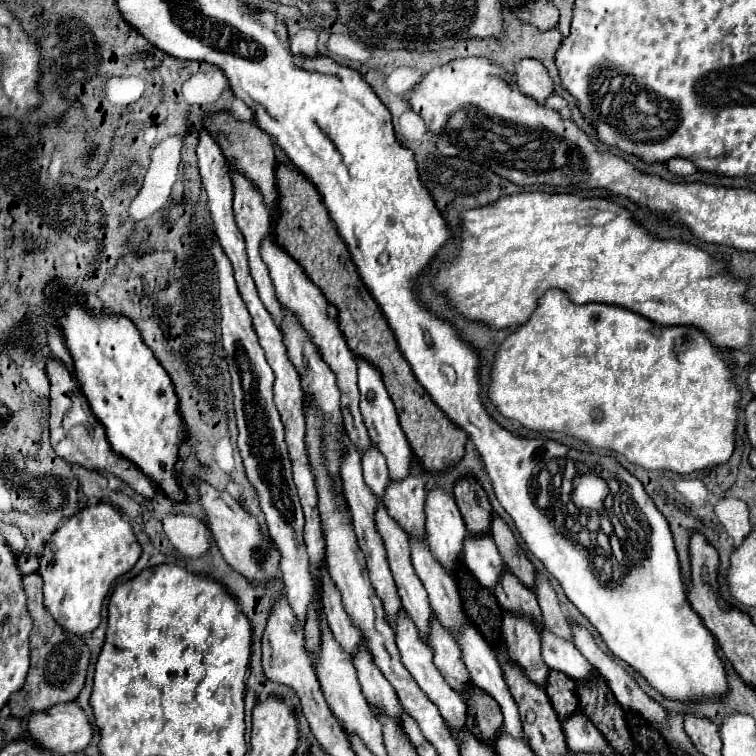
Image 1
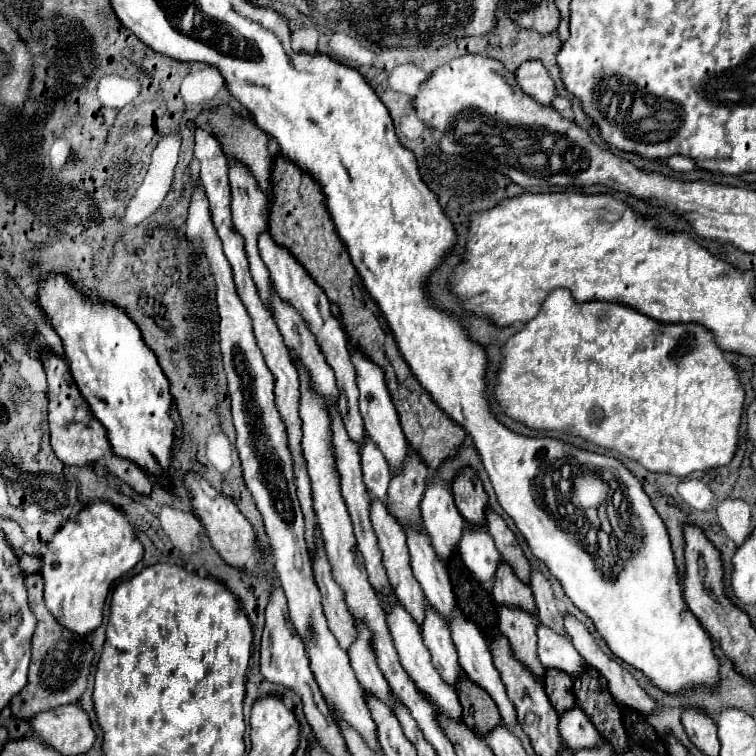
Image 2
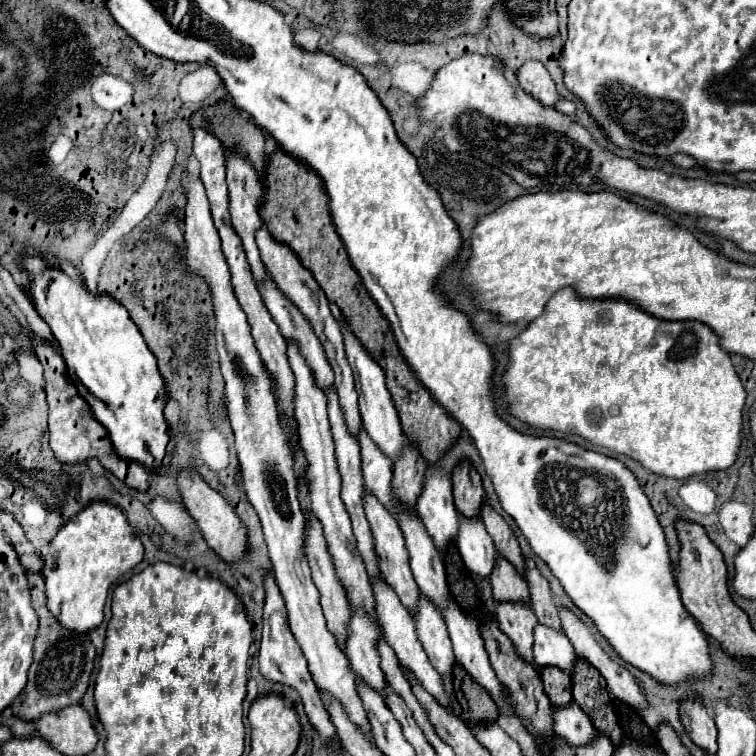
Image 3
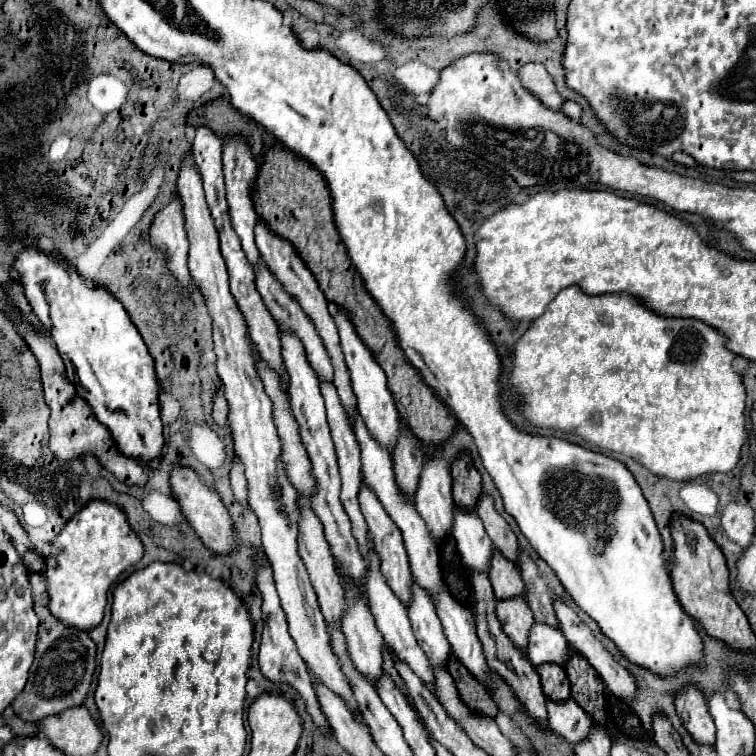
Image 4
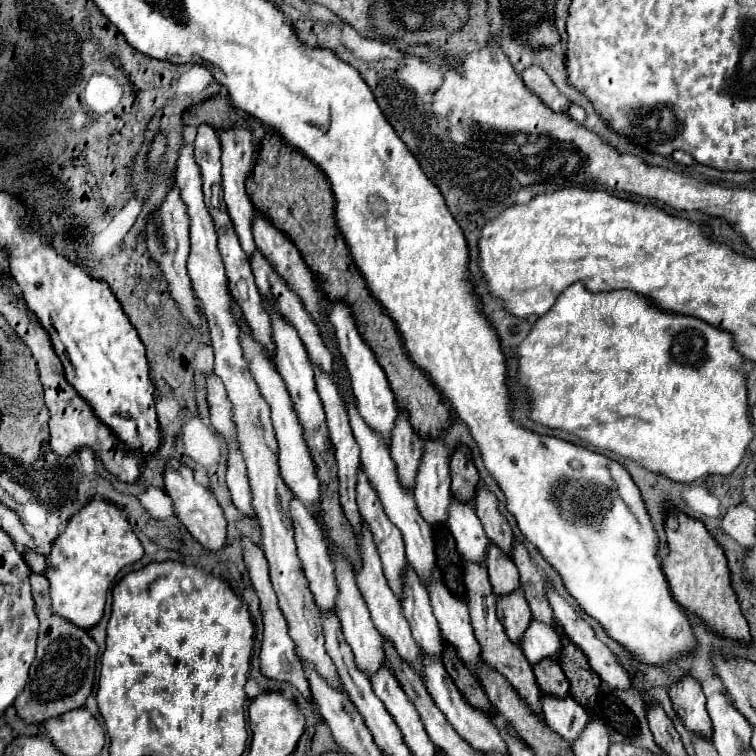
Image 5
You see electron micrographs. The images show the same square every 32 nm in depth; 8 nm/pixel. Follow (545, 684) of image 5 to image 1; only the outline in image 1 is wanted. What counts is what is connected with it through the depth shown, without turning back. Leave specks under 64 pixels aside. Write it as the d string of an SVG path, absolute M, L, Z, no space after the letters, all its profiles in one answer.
M556 670L548 674L546 694L560 720L564 720L568 714L578 710L578 696L574 690L576 690L576 682L570 676L564 676L562 672Z

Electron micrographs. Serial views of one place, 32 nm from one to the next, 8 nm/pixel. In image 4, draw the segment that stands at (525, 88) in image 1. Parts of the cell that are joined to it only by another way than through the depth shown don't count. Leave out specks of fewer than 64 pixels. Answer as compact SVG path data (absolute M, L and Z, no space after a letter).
M526 64L526 66L518 72L518 76L520 76L524 88L530 90L536 98L540 98L540 102L542 102L544 106L548 106L548 108L552 108L552 110L560 110L562 104L566 102L566 100L558 94L552 78L548 76L548 72L544 70L542 64Z

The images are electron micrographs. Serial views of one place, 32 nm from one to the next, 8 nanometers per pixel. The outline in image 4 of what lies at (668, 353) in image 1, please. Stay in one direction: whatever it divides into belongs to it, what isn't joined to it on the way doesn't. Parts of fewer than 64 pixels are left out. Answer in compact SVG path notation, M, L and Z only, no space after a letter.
M570 286L560 292L560 296L554 298L554 302L548 306L548 310L536 318L536 322L530 326L530 330L518 340L514 348L514 370L510 374L510 384L518 394L522 394L524 408L522 416L530 420L536 426L542 428L554 428L578 434L586 442L612 450L624 456L630 456L644 468L648 468L652 474L666 476L678 482L690 482L702 474L716 474L716 472L730 472L740 462L740 454L744 444L750 440L750 432L746 428L746 388L742 382L742 374L734 370L734 360L738 354L732 354L732 350L726 346L728 338L708 326L702 320L694 318L668 318L660 316L658 312L652 312L642 300L638 300L632 294L600 294L590 296L582 292L580 286Z

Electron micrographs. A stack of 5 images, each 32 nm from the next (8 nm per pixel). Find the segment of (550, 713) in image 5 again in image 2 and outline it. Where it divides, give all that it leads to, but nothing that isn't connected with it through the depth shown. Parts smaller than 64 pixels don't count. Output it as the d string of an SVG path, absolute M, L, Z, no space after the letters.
M578 706L570 708L566 714L558 714L558 728L564 744L568 744L570 750L594 748L602 740L598 730L590 724L588 716L584 716Z

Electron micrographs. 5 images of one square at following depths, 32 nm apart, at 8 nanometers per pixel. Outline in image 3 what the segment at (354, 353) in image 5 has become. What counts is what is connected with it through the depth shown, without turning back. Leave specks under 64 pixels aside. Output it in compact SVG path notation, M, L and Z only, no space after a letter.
M340 318L340 330L344 332L344 350L348 356L348 364L352 364L352 374L356 376L354 384L356 384L356 392L358 392L362 424L364 424L366 432L370 434L370 438L382 448L382 452L386 452L390 456L390 460L396 462L396 458L400 454L400 446L404 442L404 434L402 434L402 424L398 420L398 412L396 412L390 392L386 388L384 370L376 364L376 360L372 360L372 356L364 350L360 340L356 340L354 332L350 330L350 324L346 324L346 318Z

